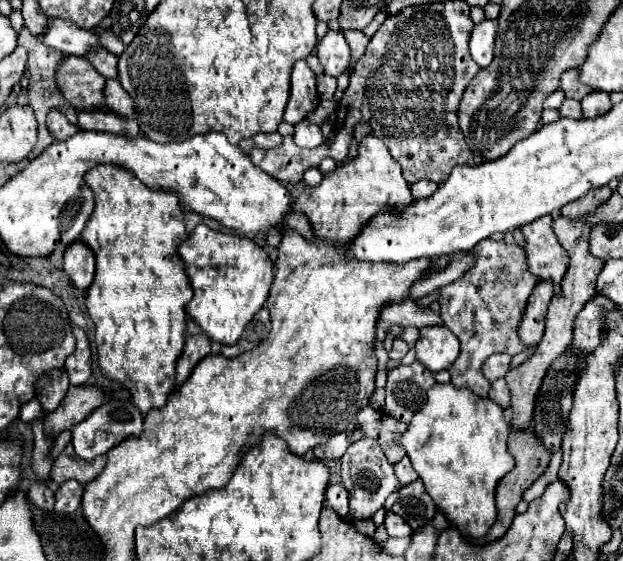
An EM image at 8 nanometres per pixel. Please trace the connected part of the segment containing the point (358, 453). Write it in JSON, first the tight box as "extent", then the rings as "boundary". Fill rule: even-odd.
{"extent":[342,439,402,519],"boundary":[[[360,439],[346,449],[342,461],[342,483],[350,495],[350,519],[370,519],[378,509],[384,507],[390,493],[398,491],[402,485],[394,475],[392,465],[382,453],[378,441]]]}

